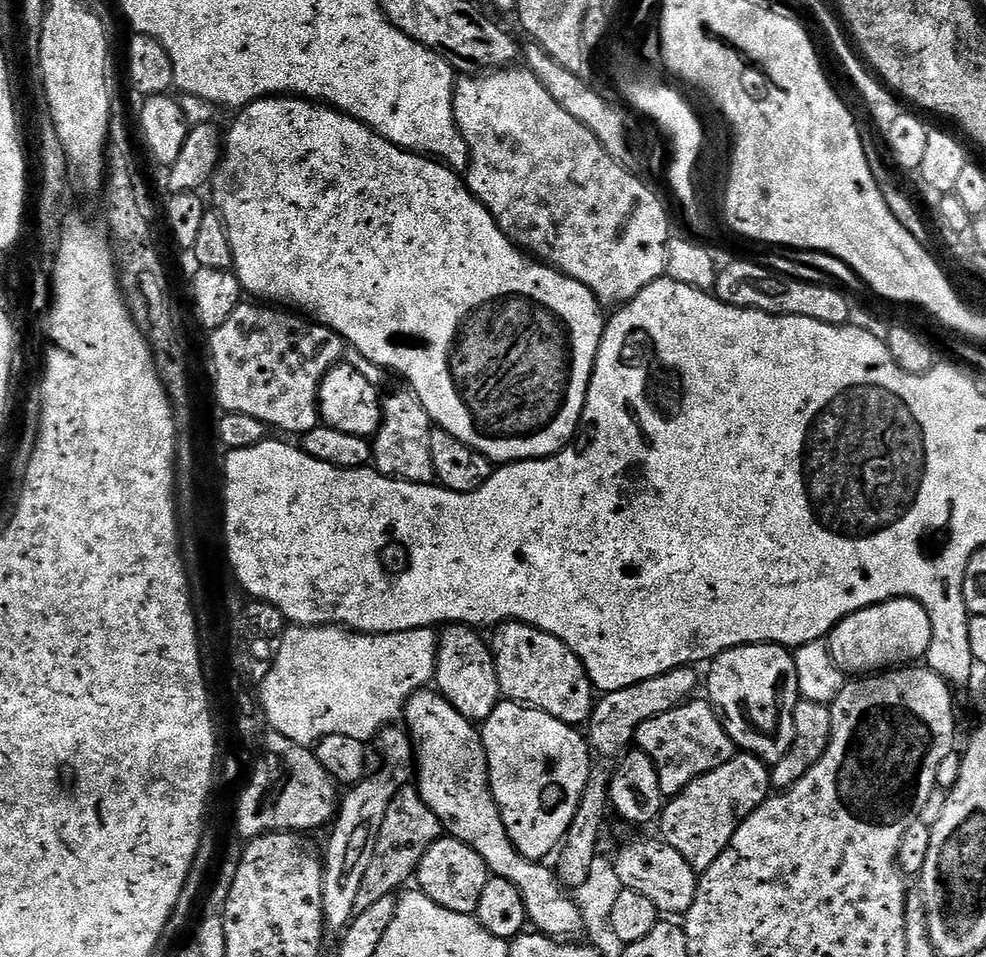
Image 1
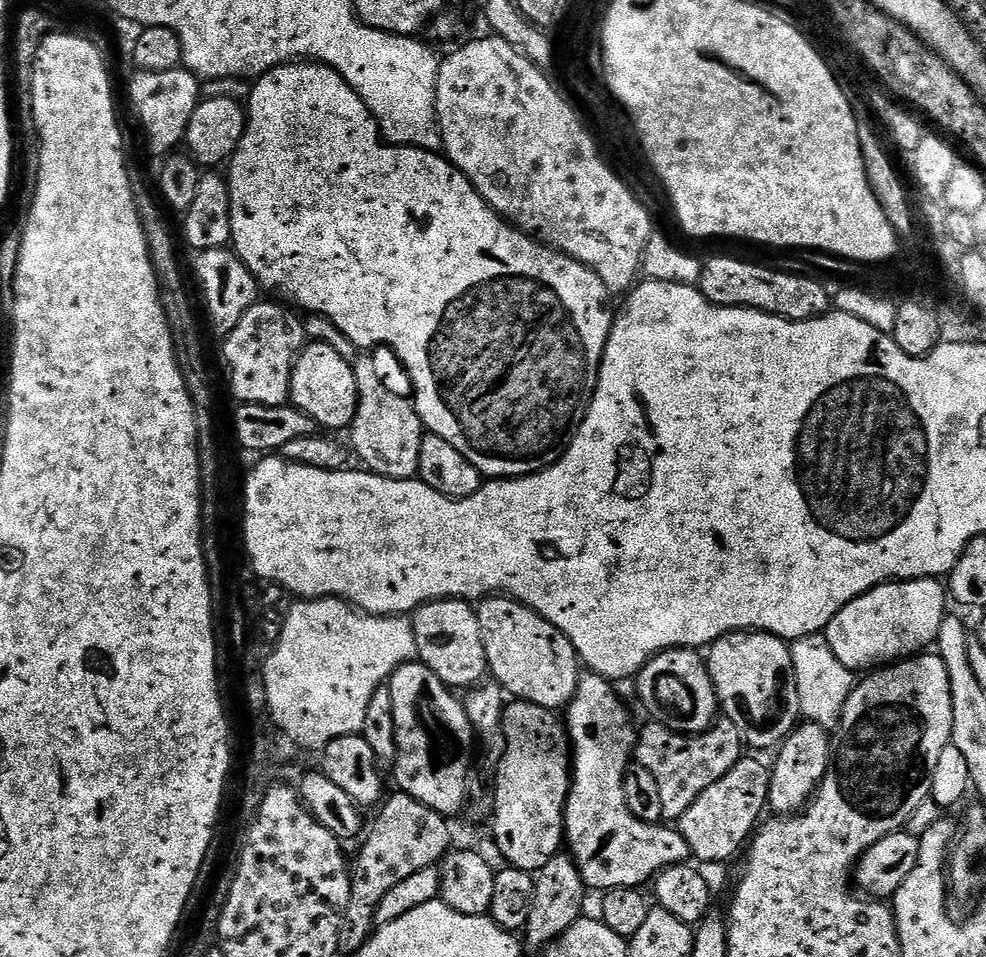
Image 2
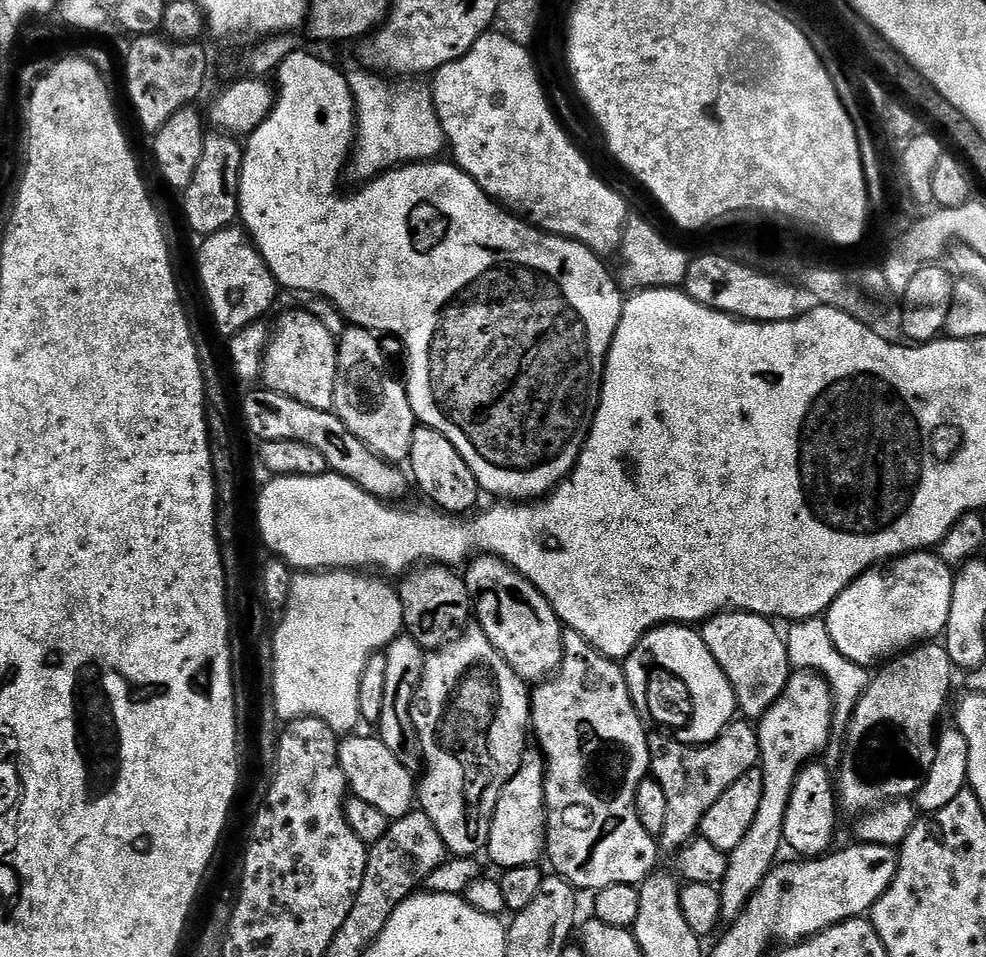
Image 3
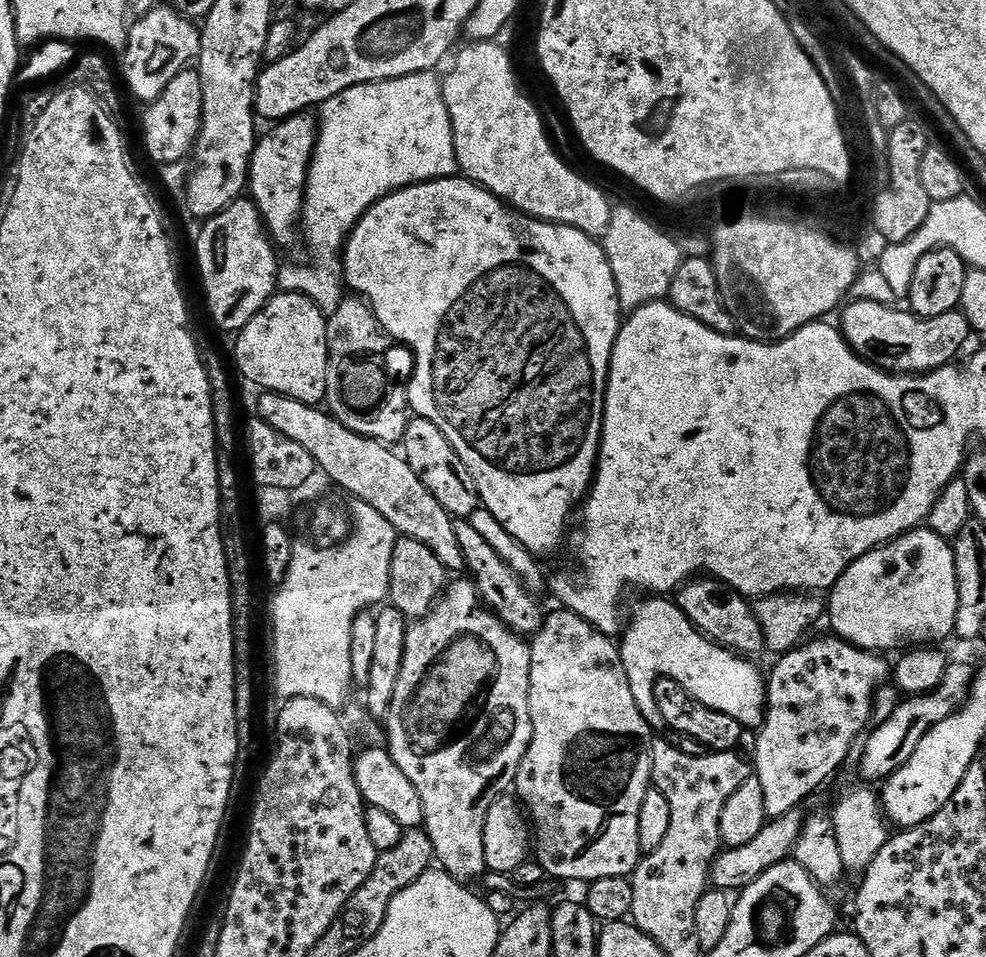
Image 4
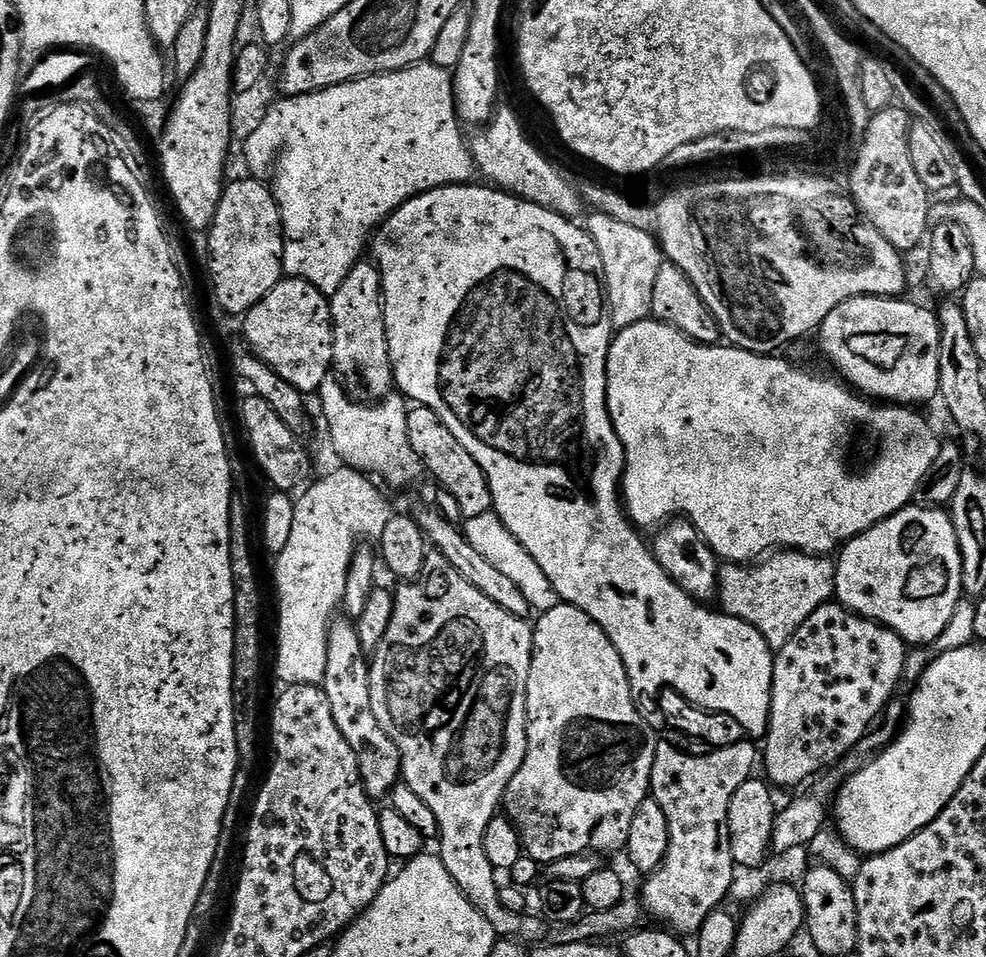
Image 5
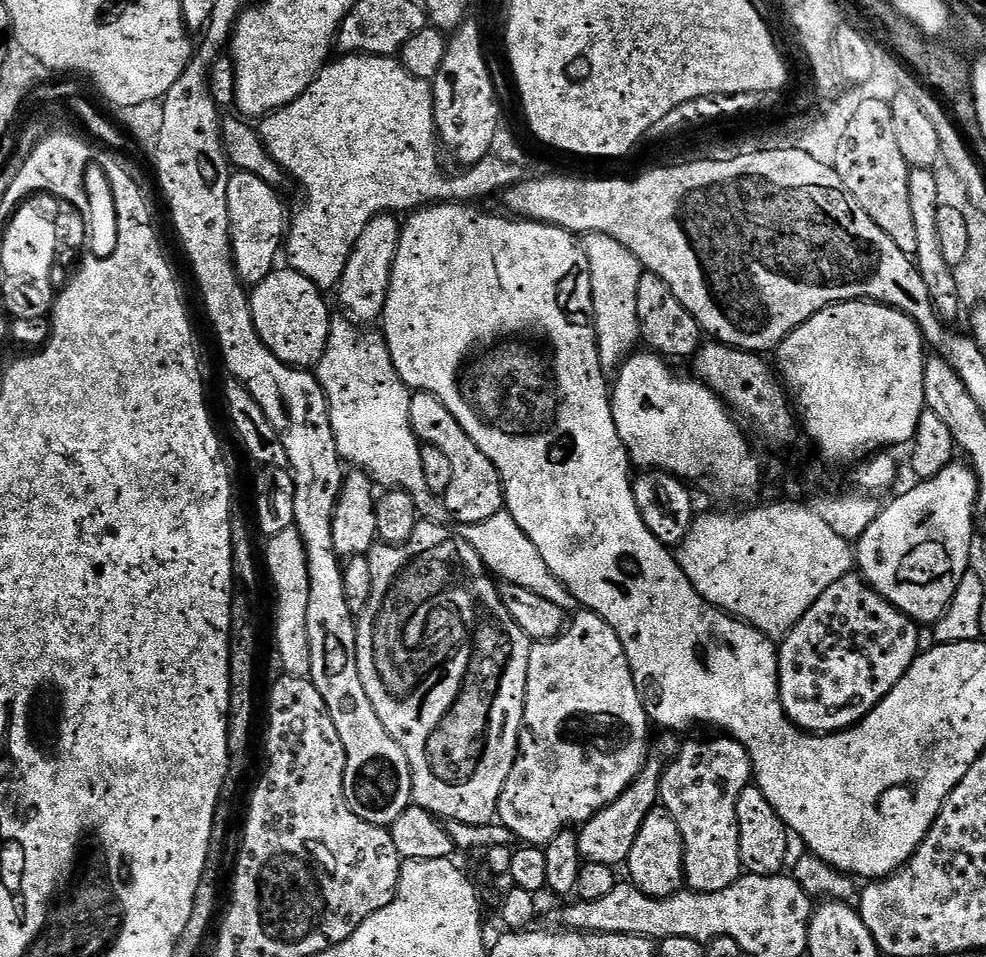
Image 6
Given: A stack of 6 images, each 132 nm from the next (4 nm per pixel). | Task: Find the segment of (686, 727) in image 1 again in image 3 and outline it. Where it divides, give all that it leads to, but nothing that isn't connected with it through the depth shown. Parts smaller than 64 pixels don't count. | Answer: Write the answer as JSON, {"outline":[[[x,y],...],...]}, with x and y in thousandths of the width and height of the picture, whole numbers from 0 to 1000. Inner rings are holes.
{"outline":[[[755,750],[743,752],[734,760],[728,772],[718,777],[694,777],[672,764],[661,763],[657,766],[657,778],[660,814],[665,815],[675,830],[675,863],[671,863],[671,871],[667,875],[668,885],[674,891],[689,891],[697,883],[694,881],[709,870],[716,846],[720,846],[753,809],[771,797],[768,758]]]}

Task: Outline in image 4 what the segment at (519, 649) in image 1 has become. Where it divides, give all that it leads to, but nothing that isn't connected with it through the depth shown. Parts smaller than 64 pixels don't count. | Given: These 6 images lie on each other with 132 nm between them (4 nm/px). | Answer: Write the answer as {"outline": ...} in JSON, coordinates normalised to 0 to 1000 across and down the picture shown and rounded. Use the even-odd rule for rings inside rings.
{"outline":[[[462,541],[459,542],[458,549],[460,559],[465,561],[465,571],[469,571],[474,601],[483,611],[483,618],[495,638],[501,641],[520,660],[532,667],[543,665],[546,657],[552,653],[554,643],[553,636],[548,636],[548,631],[544,628],[547,626],[535,618],[525,600],[521,600],[521,596],[517,596],[517,591],[509,587],[509,582],[501,579],[497,566],[493,566],[493,562],[489,562],[489,558],[481,554],[478,542]]]}

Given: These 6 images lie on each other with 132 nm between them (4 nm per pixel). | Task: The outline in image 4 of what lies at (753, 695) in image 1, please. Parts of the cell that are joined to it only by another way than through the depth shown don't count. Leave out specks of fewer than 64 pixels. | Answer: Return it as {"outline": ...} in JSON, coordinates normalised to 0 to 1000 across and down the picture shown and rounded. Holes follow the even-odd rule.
{"outline":[[[706,604],[693,611],[685,620],[684,626],[699,650],[730,676],[739,677],[756,688],[767,688],[770,681],[776,680],[775,659],[767,645],[766,634],[760,624],[744,618],[739,610],[721,604]]]}

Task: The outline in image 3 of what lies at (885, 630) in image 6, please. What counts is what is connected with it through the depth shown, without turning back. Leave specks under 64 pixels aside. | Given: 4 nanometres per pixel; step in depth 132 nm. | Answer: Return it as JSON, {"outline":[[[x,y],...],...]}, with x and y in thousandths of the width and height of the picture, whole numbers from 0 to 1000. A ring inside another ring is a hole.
{"outline":[[[804,701],[797,713],[797,721],[781,742],[769,753],[771,767],[771,797],[773,809],[773,838],[761,867],[757,867],[753,880],[737,891],[738,904],[734,918],[728,927],[732,940],[731,958],[741,963],[759,944],[759,937],[773,926],[788,902],[787,893],[795,882],[793,863],[803,819],[816,798],[827,795],[835,787],[843,769],[845,745],[844,722],[839,712],[829,702]]]}

